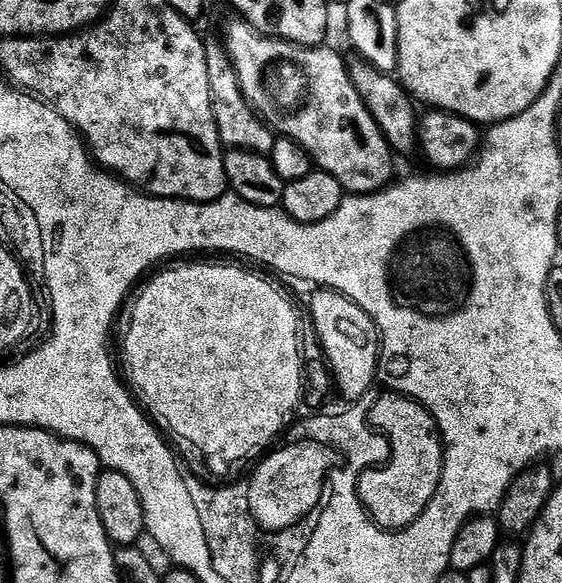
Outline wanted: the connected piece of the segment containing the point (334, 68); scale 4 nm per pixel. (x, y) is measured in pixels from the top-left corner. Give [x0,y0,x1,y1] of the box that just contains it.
[224,22,395,195]

